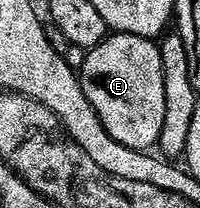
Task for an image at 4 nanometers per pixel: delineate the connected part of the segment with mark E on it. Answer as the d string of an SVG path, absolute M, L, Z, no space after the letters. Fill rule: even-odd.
M111 34L99 47L89 51L80 78L92 109L96 109L104 129L116 142L143 153L157 148L160 129L164 129L164 69L162 48L155 40L135 35Z

